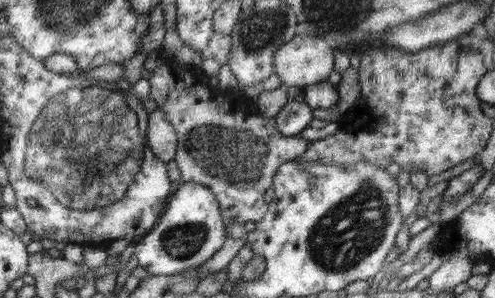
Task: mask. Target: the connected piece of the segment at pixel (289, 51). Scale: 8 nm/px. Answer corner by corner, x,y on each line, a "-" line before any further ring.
300,34
282,44
274,54
274,72
282,84
306,88
328,81
334,52
322,37

